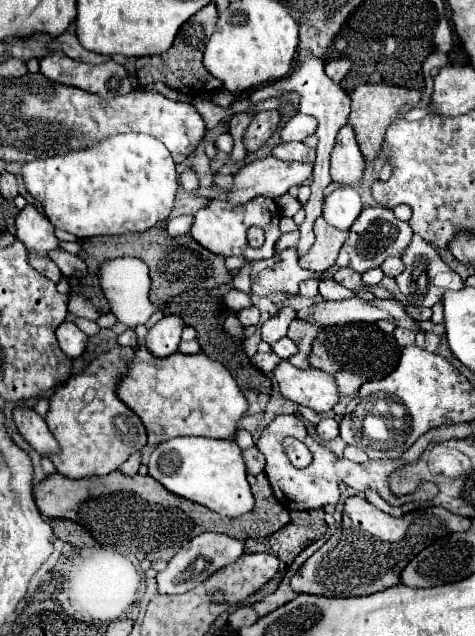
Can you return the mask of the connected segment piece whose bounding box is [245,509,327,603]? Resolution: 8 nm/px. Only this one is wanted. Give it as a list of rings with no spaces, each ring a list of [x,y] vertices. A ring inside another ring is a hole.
[[[313,509],[313,511],[293,511],[291,513],[291,523],[273,533],[271,537],[265,539],[247,539],[245,541],[245,553],[275,553],[277,559],[281,561],[277,577],[271,581],[273,589],[259,589],[255,595],[247,599],[247,603],[255,603],[275,591],[277,583],[283,579],[287,569],[291,567],[293,559],[311,543],[317,541],[319,537],[325,535],[327,523],[325,523],[325,511],[323,509]]]

